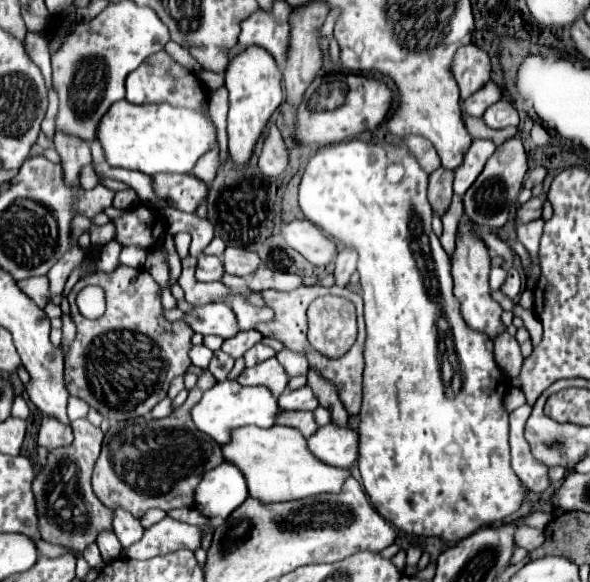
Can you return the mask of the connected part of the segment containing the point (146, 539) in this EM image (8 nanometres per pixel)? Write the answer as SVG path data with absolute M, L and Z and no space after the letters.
M165 517L163 521L149 527L143 533L141 541L131 545L129 549L123 549L123 555L131 559L149 559L155 555L173 553L177 549L195 551L199 545L201 545L201 531L197 527Z

